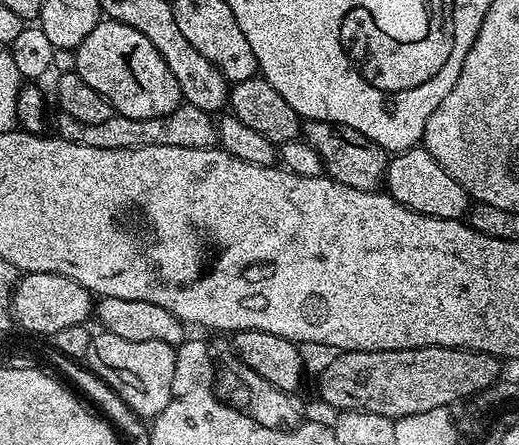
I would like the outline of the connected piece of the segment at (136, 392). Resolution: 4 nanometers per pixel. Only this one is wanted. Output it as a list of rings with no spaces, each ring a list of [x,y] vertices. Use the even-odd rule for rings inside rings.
[[[96,331],[85,364],[142,418],[154,418],[169,406],[173,394],[175,348],[165,342],[128,342],[117,334]]]

